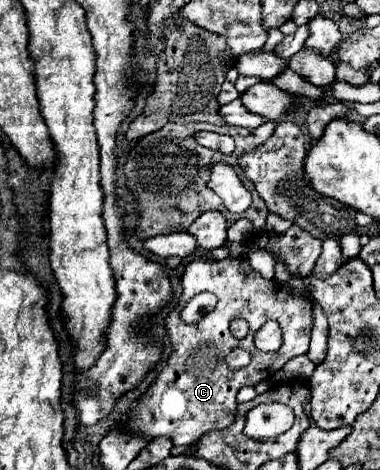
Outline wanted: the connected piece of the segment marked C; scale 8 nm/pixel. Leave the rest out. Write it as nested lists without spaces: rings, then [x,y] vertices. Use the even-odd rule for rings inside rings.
[[[195,259],[185,267],[181,277],[183,295],[165,319],[167,335],[171,339],[173,351],[163,371],[151,385],[151,389],[141,397],[141,401],[131,405],[131,411],[119,425],[129,433],[145,437],[169,437],[175,445],[193,445],[201,435],[213,429],[227,429],[235,421],[237,401],[235,395],[245,385],[257,385],[283,365],[309,349],[309,337],[313,327],[313,301],[297,297],[279,281],[263,279],[257,271],[251,271],[247,259]],[[209,291],[219,301],[217,307],[201,317],[197,323],[183,323],[181,307],[197,293]],[[235,317],[243,317],[249,323],[249,333],[245,339],[235,339],[229,331],[229,323]],[[265,321],[277,321],[283,331],[283,345],[275,353],[263,353],[253,345],[253,335]],[[235,349],[247,349],[251,353],[251,363],[241,369],[229,369],[225,357]]]

